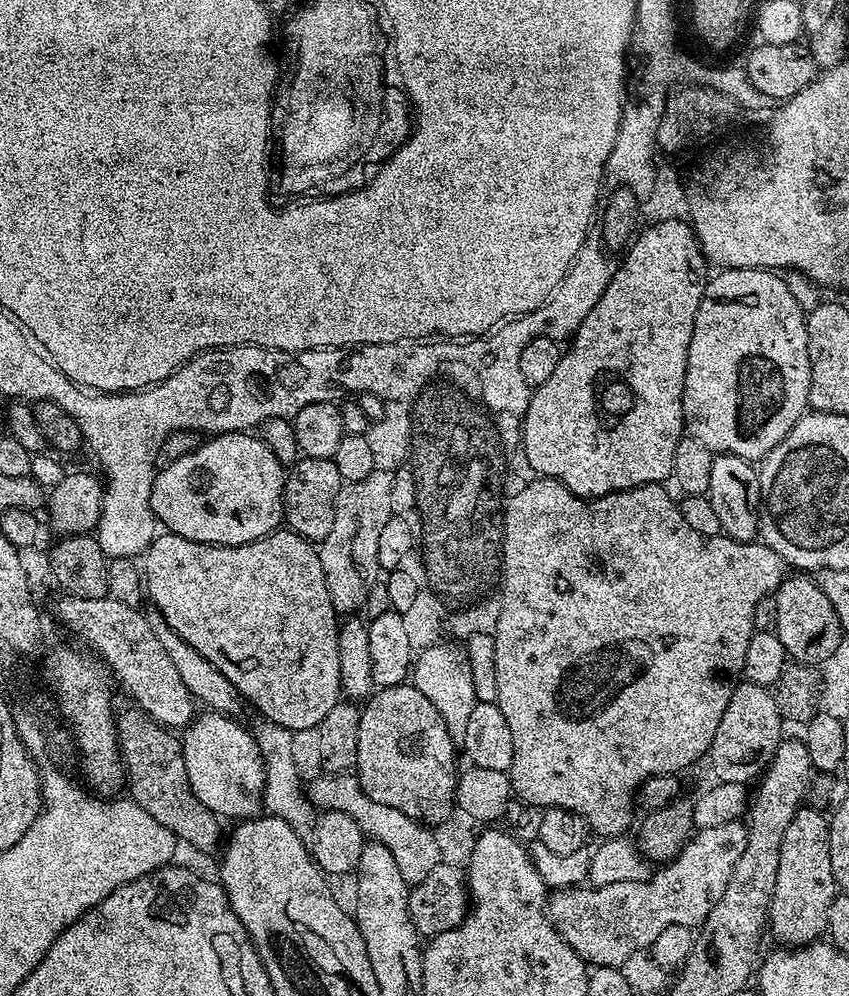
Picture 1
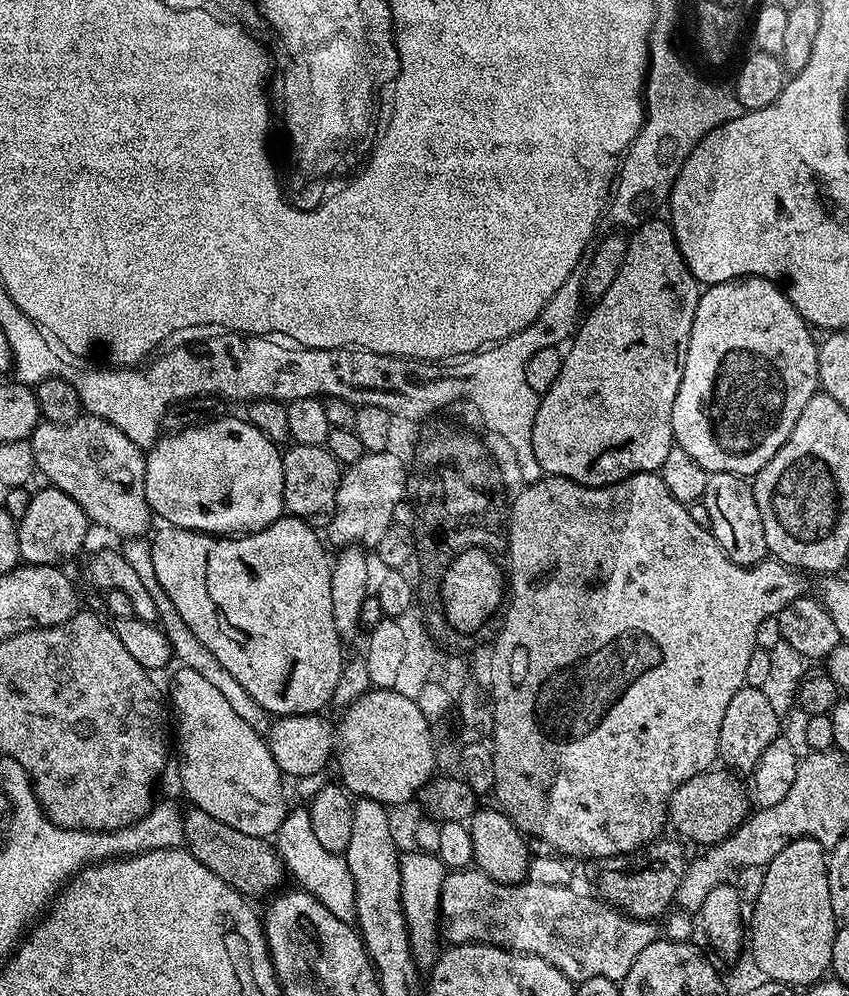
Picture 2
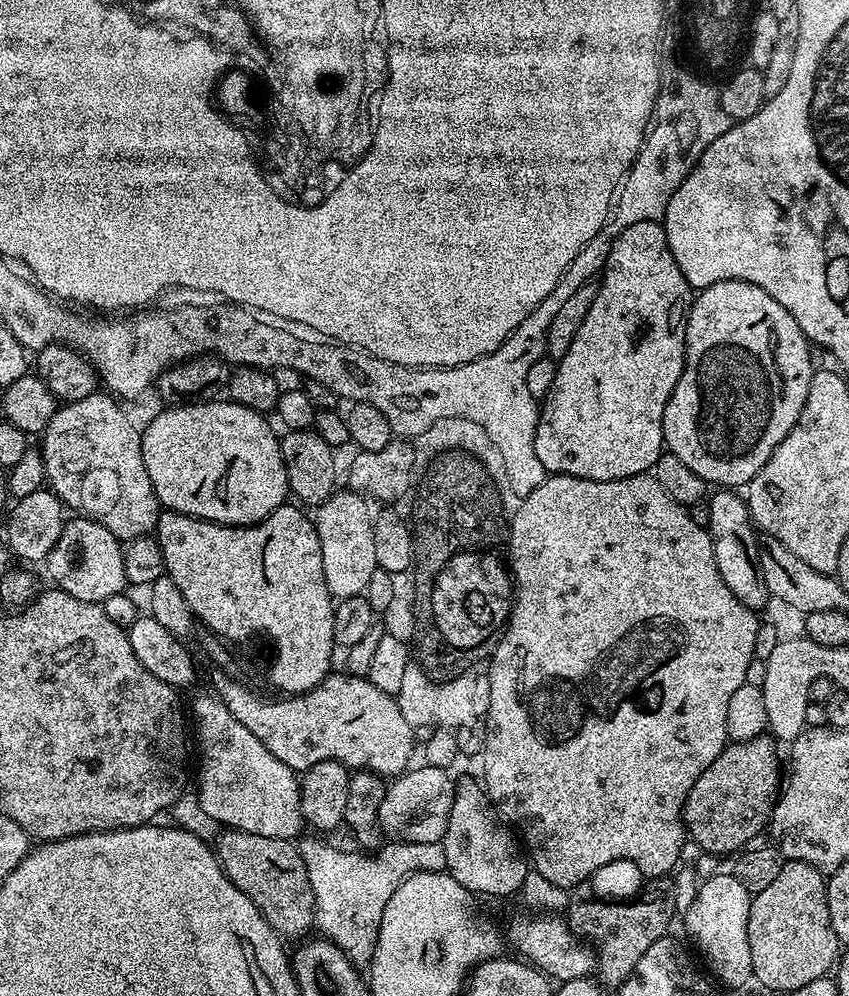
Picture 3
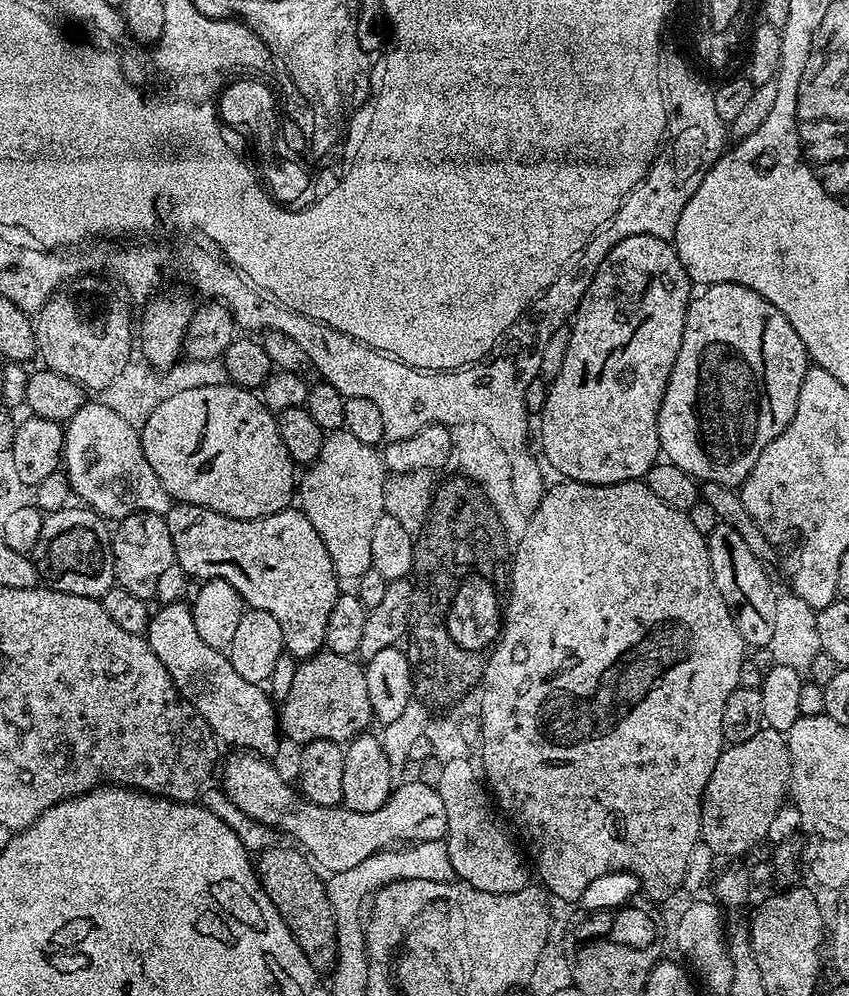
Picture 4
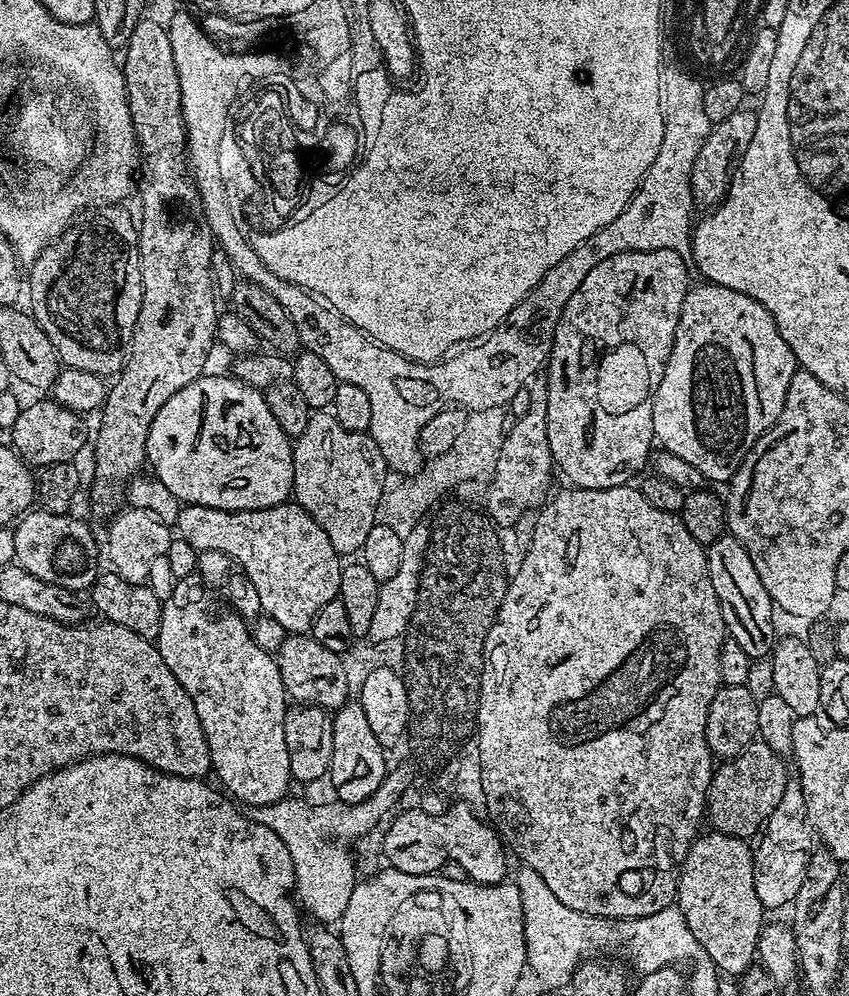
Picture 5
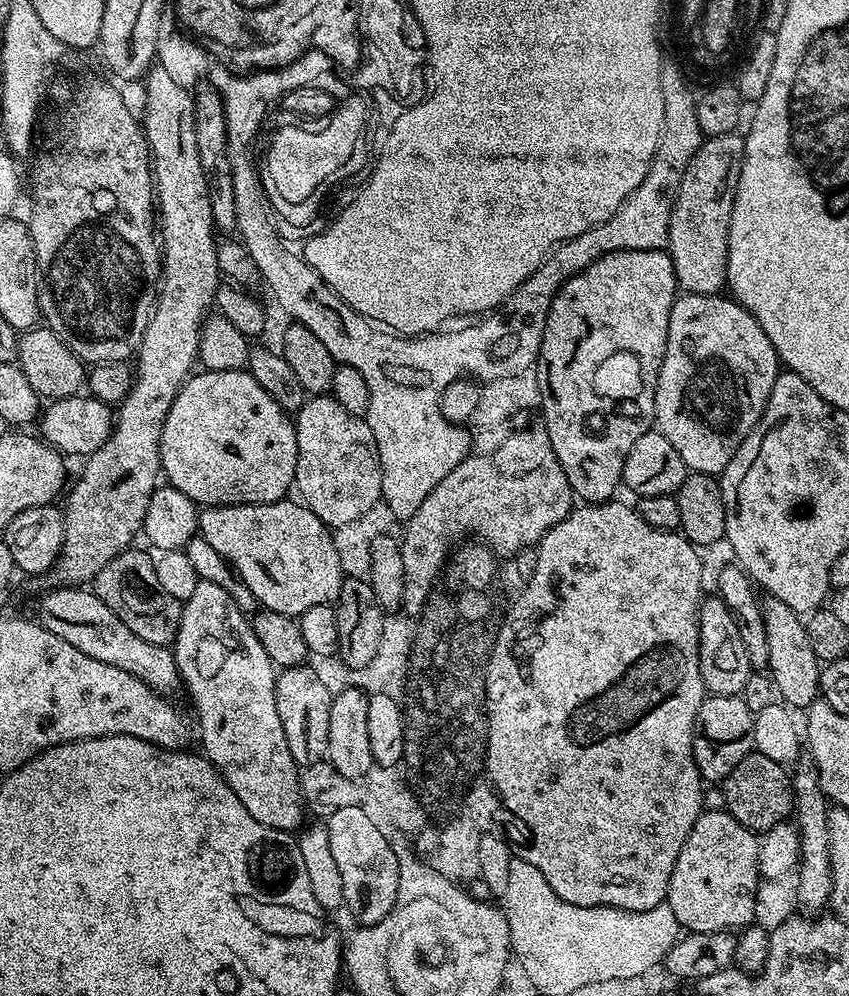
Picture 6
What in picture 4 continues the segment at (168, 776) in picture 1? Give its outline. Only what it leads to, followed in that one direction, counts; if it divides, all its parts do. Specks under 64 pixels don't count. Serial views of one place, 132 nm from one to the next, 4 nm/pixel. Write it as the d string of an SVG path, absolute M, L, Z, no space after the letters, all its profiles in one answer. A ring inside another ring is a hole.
M280 847L266 848L259 853L254 864L258 883L264 888L270 902L274 902L278 914L282 914L282 922L286 922L290 934L294 934L294 942L302 950L302 954L306 954L310 966L317 970L331 969L336 962L338 942L335 936L334 910L327 898L325 881L322 878L320 880L321 873L303 851L295 847Z

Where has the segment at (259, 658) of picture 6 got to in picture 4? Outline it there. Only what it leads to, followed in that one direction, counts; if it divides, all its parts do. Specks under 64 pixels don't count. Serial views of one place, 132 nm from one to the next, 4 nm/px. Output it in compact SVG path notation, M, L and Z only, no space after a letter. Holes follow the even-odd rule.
M165 603L157 608L148 621L146 639L172 675L176 689L202 714L221 745L233 744L233 749L272 758L278 737L278 708L272 696L261 685L236 674L223 651L202 642L187 603Z

